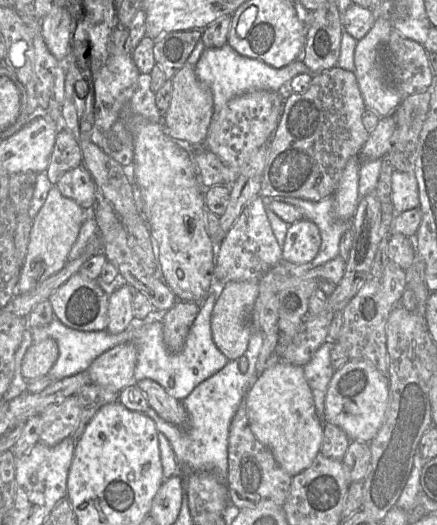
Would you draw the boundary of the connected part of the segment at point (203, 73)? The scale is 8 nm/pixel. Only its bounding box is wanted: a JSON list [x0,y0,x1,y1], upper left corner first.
[195,43,310,115]

